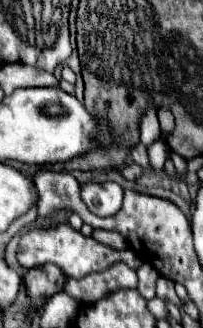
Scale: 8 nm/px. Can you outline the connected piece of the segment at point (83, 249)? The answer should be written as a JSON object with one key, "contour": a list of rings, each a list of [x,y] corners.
{"contour":[[[59,224],[51,230],[31,230],[31,232],[27,232],[19,242],[17,260],[25,268],[55,264],[71,278],[83,278],[83,276],[93,274],[93,272],[103,272],[117,262],[125,262],[133,270],[137,270],[143,264],[141,258],[137,258],[137,254],[133,254],[133,250],[113,250],[113,248],[97,242],[93,236],[83,236],[81,232],[73,230],[69,224]]]}

